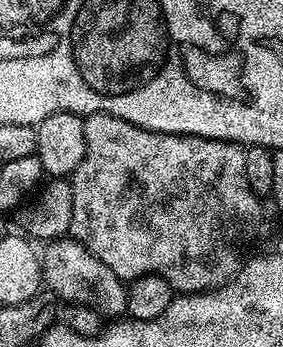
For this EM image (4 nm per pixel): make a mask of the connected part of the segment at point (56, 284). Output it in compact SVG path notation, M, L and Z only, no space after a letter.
M72 237L55 239L40 256L43 283L48 290L57 295L58 300L72 305L81 303L84 307L95 309L102 317L121 317L126 314L126 284L99 257L95 257L83 243Z

